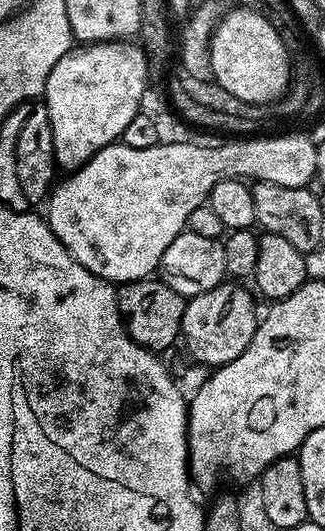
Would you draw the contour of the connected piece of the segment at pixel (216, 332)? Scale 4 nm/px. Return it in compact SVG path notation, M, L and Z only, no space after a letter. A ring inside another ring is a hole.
M224 282L212 292L197 294L187 300L181 340L187 343L192 358L199 364L208 364L208 369L214 370L220 364L233 362L233 358L237 358L237 354L245 354L245 346L253 342L261 316L258 311L255 313L256 297L252 289L242 288L239 284L242 283Z

